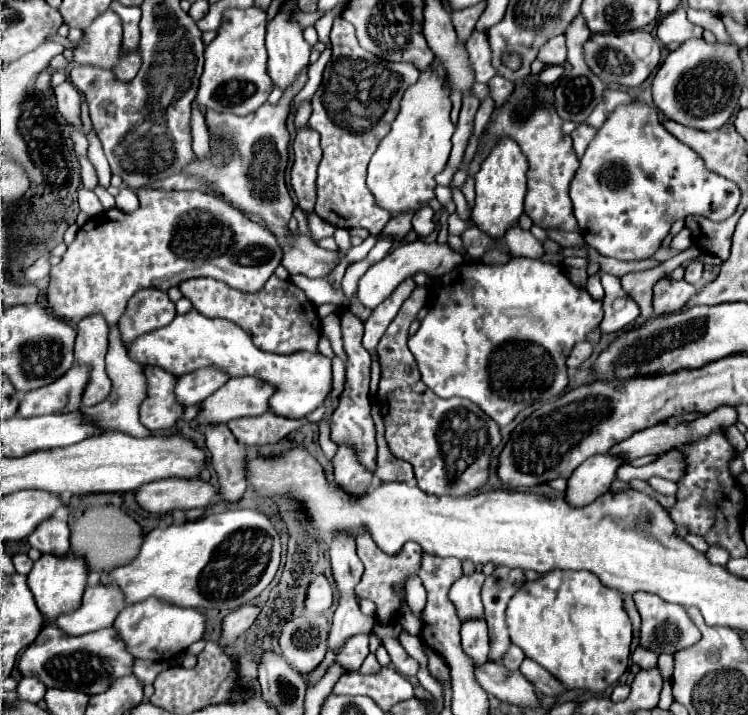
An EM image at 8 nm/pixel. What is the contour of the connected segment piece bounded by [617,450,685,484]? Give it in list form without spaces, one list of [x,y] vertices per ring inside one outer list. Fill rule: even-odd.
[[[671,450],[671,452],[661,454],[657,460],[647,466],[635,468],[631,464],[625,464],[617,470],[617,478],[625,480],[625,482],[631,478],[649,480],[653,476],[659,476],[659,478],[665,478],[665,480],[671,480],[677,484],[685,476],[685,454],[681,454],[679,450]]]

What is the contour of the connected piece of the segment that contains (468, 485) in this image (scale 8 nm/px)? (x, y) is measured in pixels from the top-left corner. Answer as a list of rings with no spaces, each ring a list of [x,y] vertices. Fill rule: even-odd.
[[[417,286],[413,294],[403,302],[399,314],[393,318],[385,334],[381,336],[377,344],[377,354],[381,362],[381,380],[379,380],[379,392],[377,402],[381,406],[381,414],[385,420],[385,440],[389,444],[389,450],[395,458],[409,462],[415,468],[415,480],[417,486],[435,496],[469,496],[487,480],[489,470],[489,458],[495,446],[501,442],[499,426],[481,410],[477,404],[465,400],[465,398],[449,398],[443,400],[435,392],[429,392],[425,384],[421,382],[421,376],[417,372],[417,364],[413,360],[413,354],[407,348],[407,330],[411,322],[415,320],[417,312],[423,308],[427,300],[427,288]]]

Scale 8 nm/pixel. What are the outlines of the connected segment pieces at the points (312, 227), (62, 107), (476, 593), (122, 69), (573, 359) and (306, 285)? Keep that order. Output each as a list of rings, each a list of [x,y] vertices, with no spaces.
[[[307,212],[305,218],[307,218],[307,226],[309,226],[309,232],[311,232],[311,238],[315,242],[319,242],[319,240],[323,240],[327,236],[333,236],[333,232],[335,232],[333,226],[325,224],[325,220],[321,220],[315,212]]]
[[[65,80],[63,84],[53,88],[55,98],[57,98],[57,110],[65,116],[67,122],[71,122],[75,128],[81,130],[81,120],[79,120],[79,106],[81,106],[81,96],[75,90],[75,86]]]
[[[473,572],[471,576],[461,576],[451,586],[449,600],[453,602],[461,622],[483,618],[483,604],[481,604],[483,580],[485,580],[485,576],[481,572]]]
[[[139,52],[121,54],[121,60],[119,60],[119,64],[113,68],[113,72],[115,72],[115,76],[117,76],[119,80],[133,80],[133,76],[135,76],[137,70],[139,70],[139,66],[141,66],[141,56],[139,56]]]
[[[579,342],[579,344],[573,348],[571,356],[567,358],[567,368],[579,368],[579,366],[591,356],[591,352],[593,352],[591,342]]]
[[[295,274],[295,276],[289,276],[289,280],[295,286],[299,286],[315,306],[321,306],[321,304],[343,306],[343,302],[345,302],[343,290],[335,290],[325,278],[305,278],[301,274]]]

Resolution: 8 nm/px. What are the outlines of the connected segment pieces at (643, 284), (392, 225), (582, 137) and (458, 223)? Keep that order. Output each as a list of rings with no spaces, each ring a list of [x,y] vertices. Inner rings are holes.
[[[692,245],[673,258],[661,263],[657,268],[653,268],[653,270],[631,272],[631,274],[625,274],[621,278],[623,290],[629,296],[633,296],[633,300],[637,300],[637,304],[641,308],[641,318],[653,316],[653,286],[655,286],[655,282],[665,278],[665,275],[669,275],[683,263],[692,261],[701,253],[699,248]]]
[[[401,212],[397,216],[393,216],[387,226],[383,228],[381,236],[379,238],[387,238],[387,236],[393,236],[395,244],[403,240],[403,236],[411,230],[411,218],[413,218],[413,212]]]
[[[577,124],[577,128],[571,132],[571,138],[573,138],[573,148],[577,152],[577,156],[583,156],[589,140],[595,136],[595,128],[589,126],[589,124]]]
[[[451,214],[449,216],[449,234],[455,234],[455,236],[459,236],[461,232],[465,232],[467,228],[475,228],[477,224],[469,218],[469,220],[461,220],[459,218],[459,214]]]

